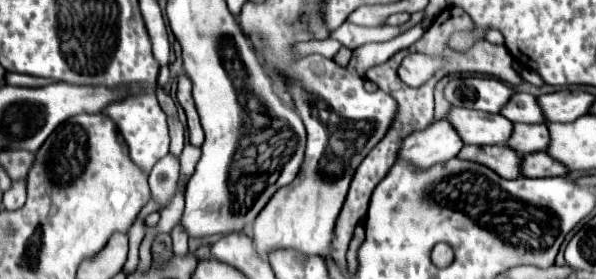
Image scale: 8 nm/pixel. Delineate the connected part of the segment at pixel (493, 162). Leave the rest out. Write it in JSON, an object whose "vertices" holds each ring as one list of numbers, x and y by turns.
{"vertices":[[465,145,463,151,459,153,461,159,473,159,489,169,493,169,497,175,503,179,519,179,523,177,521,165,523,165,523,155,511,149,509,145,499,145,499,147,471,147]]}

